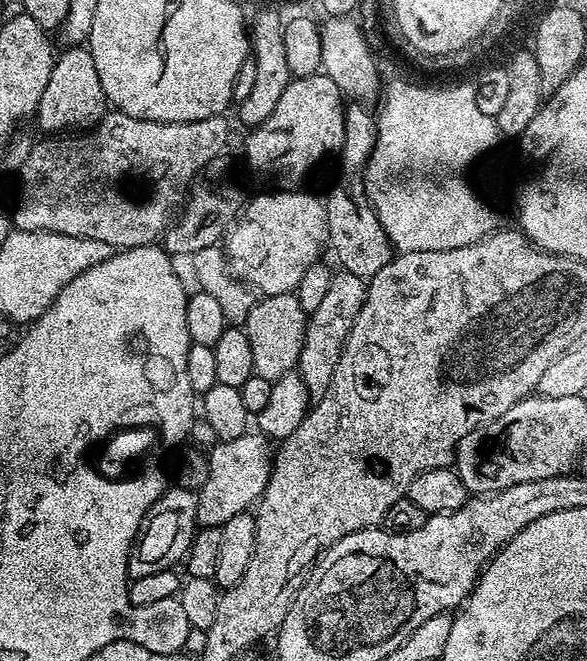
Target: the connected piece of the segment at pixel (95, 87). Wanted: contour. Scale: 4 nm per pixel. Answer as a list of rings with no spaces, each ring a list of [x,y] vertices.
[[[70,46],[61,55],[59,53],[53,63],[50,80],[39,99],[34,118],[44,131],[41,133],[68,134],[78,129],[88,130],[95,127],[107,108],[108,103],[91,52],[84,46]]]

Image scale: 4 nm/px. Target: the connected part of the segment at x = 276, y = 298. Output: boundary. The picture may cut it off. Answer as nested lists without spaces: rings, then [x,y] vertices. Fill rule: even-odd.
[[[295,291],[264,296],[253,303],[248,319],[243,321],[242,327],[250,338],[255,375],[273,381],[299,365],[308,317],[309,313],[302,310],[302,302],[298,302]]]

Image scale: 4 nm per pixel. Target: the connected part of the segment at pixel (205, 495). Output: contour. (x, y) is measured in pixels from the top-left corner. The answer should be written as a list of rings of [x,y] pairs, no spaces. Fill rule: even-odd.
[[[249,430],[242,438],[222,440],[211,446],[208,452],[208,473],[206,482],[199,485],[196,492],[196,522],[200,528],[219,528],[221,524],[230,522],[234,514],[249,511],[259,501],[266,490],[266,482],[272,473],[274,448],[268,437],[261,436],[259,431]]]

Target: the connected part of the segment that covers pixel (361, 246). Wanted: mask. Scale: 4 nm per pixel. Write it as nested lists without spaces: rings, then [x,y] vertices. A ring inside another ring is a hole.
[[[350,102],[345,105],[343,144],[338,153],[338,159],[342,164],[342,176],[328,198],[326,197],[325,205],[329,245],[341,263],[341,269],[368,280],[389,264],[394,255],[394,246],[364,191],[364,167],[377,140],[376,119],[365,108],[367,107],[360,102]]]

